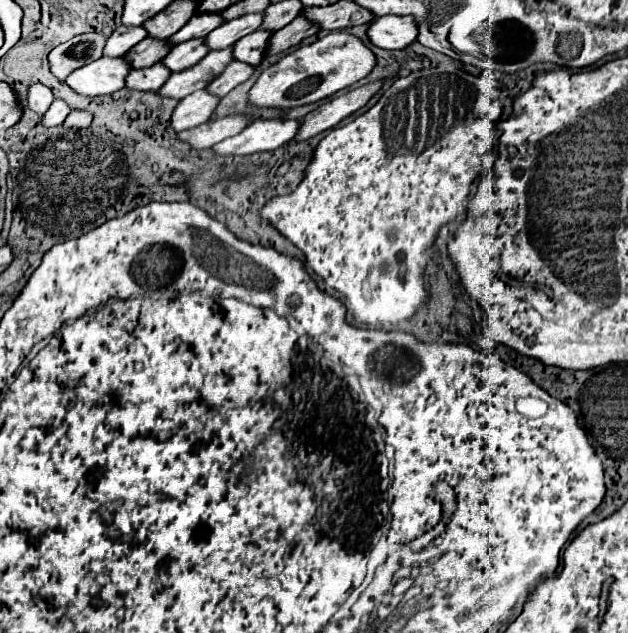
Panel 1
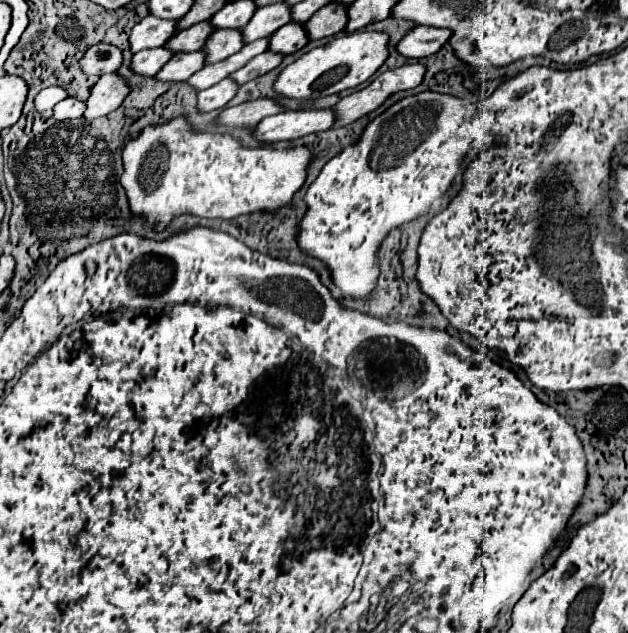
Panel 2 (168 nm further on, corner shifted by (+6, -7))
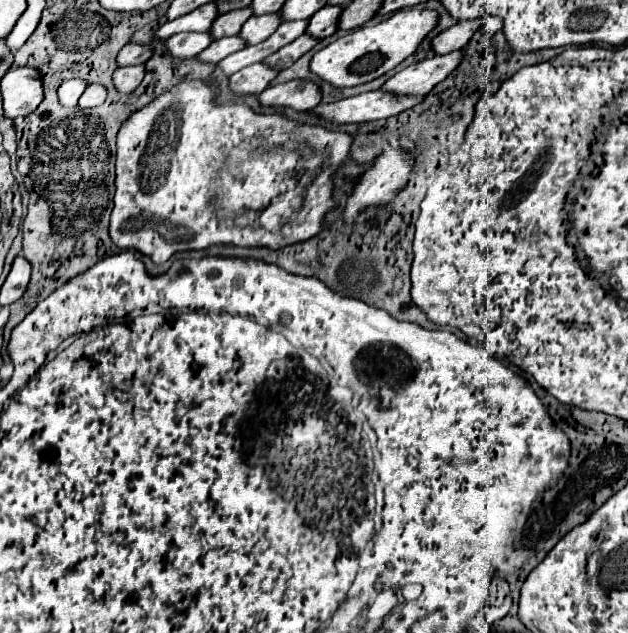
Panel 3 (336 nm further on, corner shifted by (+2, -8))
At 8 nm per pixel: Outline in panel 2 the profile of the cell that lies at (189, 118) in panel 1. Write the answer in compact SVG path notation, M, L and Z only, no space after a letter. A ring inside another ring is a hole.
M223 79L217 85L201 91L197 95L197 111L207 113L207 111L215 111L215 109L223 109L227 105L227 101L231 97L235 97L237 93L237 83Z

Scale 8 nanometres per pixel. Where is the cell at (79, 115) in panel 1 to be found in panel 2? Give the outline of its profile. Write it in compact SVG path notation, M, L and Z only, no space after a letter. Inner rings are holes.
M115 73L103 75L97 81L97 85L91 89L91 97L87 101L87 111L85 111L83 119L103 117L103 115L115 111L127 93L129 93L129 87L125 85L125 81L121 77L117 77Z

